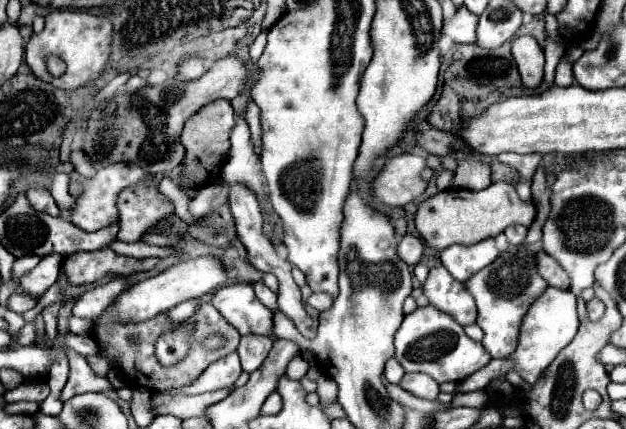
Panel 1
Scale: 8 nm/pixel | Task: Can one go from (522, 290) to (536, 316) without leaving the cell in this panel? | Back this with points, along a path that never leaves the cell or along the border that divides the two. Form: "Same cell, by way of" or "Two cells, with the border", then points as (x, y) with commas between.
Two cells, with the border (509, 358), (517, 350), (520, 328), (529, 307), (550, 286)

